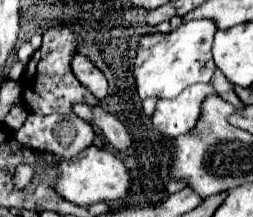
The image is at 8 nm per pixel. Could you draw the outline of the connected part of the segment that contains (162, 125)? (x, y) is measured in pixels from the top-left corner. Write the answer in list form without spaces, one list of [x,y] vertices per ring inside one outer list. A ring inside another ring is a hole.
[[[201,83],[201,85],[187,87],[175,99],[157,101],[153,127],[167,137],[179,137],[179,135],[191,133],[201,113],[201,101],[205,101],[205,97],[209,95],[217,95],[213,85]]]

